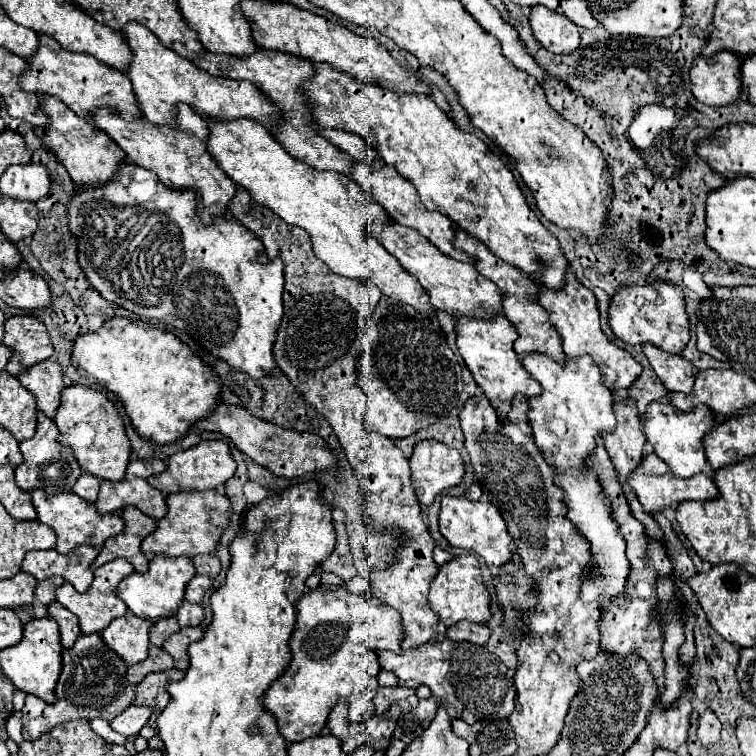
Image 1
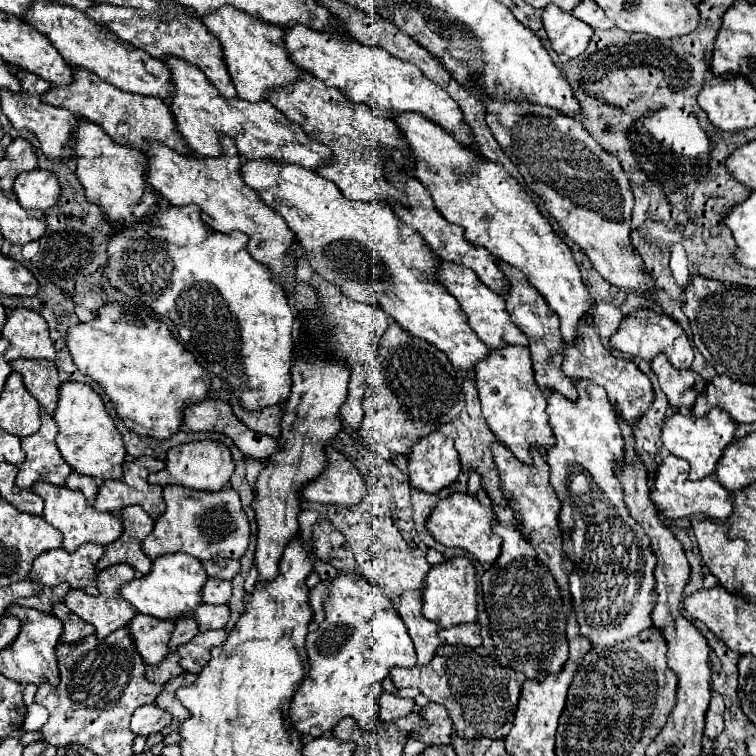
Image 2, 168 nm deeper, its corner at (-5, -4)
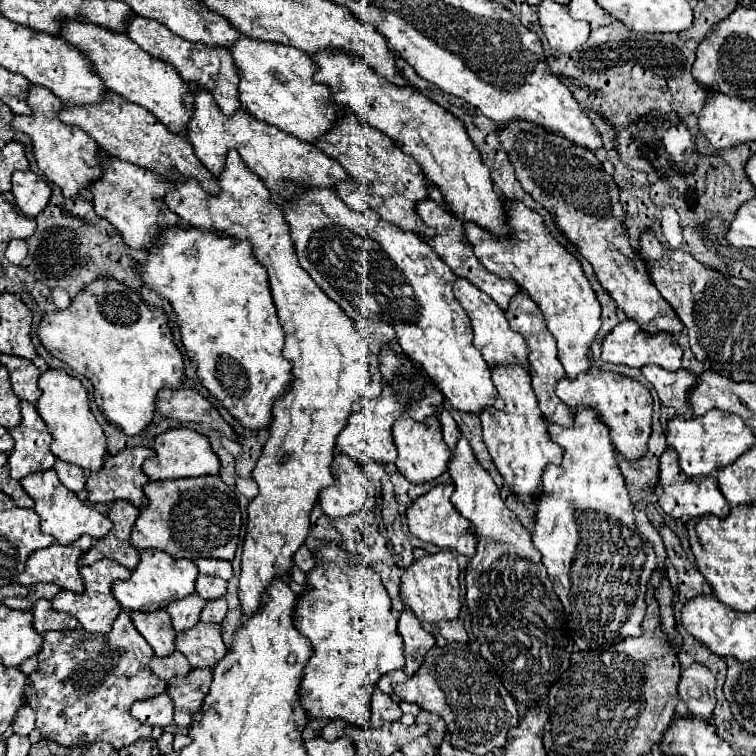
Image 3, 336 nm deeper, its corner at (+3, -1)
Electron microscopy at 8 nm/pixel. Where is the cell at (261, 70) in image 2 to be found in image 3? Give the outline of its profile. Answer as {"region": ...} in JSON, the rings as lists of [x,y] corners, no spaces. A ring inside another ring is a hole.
{"region":[[[246,35],[230,47],[230,53],[242,77],[238,85],[240,101],[250,115],[298,137],[304,143],[316,143],[336,125],[338,111],[342,111],[344,105],[334,101],[330,87],[314,81],[318,67],[312,57],[300,53],[300,49],[256,41]]]}

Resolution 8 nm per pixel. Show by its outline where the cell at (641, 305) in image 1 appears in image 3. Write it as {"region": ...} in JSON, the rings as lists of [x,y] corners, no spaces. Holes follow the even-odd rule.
{"region":[[[622,321],[618,323],[602,341],[602,361],[614,363],[614,365],[628,365],[628,367],[644,367],[644,365],[658,365],[666,371],[678,371],[682,359],[682,349],[676,343],[676,339],[668,333],[658,335],[646,335],[636,321]]]}

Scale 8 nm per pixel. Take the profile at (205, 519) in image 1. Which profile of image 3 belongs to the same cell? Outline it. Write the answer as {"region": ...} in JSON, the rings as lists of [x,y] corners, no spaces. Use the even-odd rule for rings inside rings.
{"region":[[[204,475],[174,481],[150,481],[144,485],[148,507],[140,511],[130,543],[138,551],[162,549],[174,557],[234,559],[240,535],[240,507],[236,493],[218,477]]]}

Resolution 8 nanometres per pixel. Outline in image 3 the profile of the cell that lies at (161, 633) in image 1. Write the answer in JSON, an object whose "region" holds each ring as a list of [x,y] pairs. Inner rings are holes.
{"region":[[[194,593],[192,597],[184,597],[180,601],[172,601],[172,605],[168,605],[168,615],[172,619],[172,625],[176,629],[176,633],[182,633],[184,629],[194,627],[200,621],[200,611],[204,609],[206,599],[202,599],[198,593]]]}

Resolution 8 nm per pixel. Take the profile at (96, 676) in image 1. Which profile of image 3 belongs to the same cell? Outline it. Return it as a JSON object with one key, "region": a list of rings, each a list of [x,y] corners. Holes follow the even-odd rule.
{"region":[[[122,611],[116,617],[112,631],[106,635],[92,635],[76,627],[72,631],[42,633],[42,639],[44,643],[38,653],[38,671],[28,675],[30,687],[26,691],[26,697],[28,697],[28,705],[36,713],[36,729],[40,729],[44,739],[56,741],[60,745],[84,745],[92,741],[106,741],[118,751],[126,745],[132,745],[138,739],[150,737],[152,727],[140,725],[140,721],[132,719],[130,707],[136,699],[142,701],[164,693],[166,683],[158,681],[156,675],[150,673],[148,661],[154,657],[152,647],[136,631],[126,611]]]}

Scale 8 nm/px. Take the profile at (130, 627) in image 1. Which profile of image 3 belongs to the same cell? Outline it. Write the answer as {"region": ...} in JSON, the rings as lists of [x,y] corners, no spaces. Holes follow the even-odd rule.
{"region":[[[158,609],[158,611],[152,611],[152,613],[132,611],[130,617],[132,617],[132,623],[138,629],[138,633],[154,649],[156,657],[166,657],[166,655],[170,655],[174,651],[176,631],[172,629],[170,617],[168,617],[168,613],[164,609]]]}

